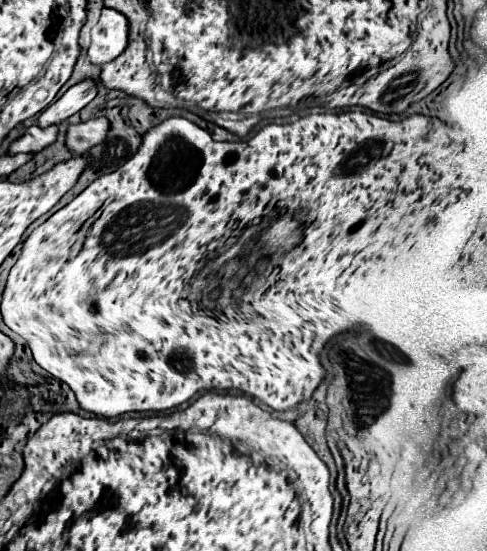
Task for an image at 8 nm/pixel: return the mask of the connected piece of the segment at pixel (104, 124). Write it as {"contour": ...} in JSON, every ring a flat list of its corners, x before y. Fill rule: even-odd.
{"contour":[[93,118,81,124,75,124,67,130,67,146,73,154,87,152,95,144,101,144,107,136,109,120,107,118]]}

